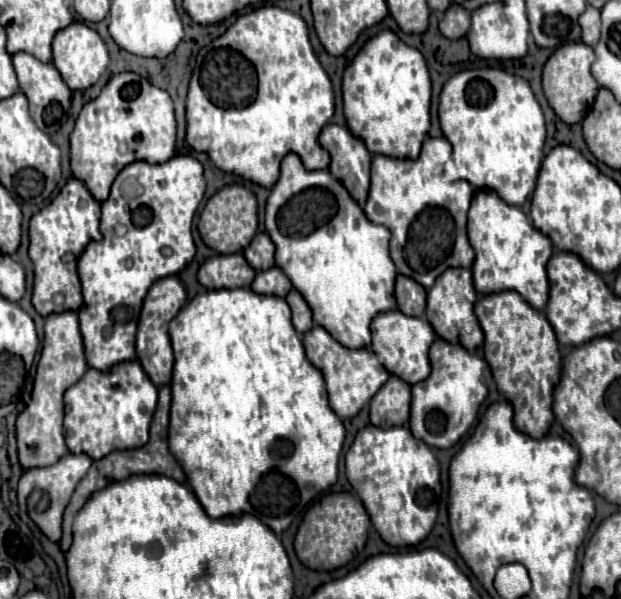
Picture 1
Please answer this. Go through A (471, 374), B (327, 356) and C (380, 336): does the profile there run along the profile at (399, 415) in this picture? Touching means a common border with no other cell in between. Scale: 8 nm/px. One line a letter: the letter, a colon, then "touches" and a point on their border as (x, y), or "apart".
A: touches (410, 406)
B: touches (378, 390)
C: touches (401, 379)

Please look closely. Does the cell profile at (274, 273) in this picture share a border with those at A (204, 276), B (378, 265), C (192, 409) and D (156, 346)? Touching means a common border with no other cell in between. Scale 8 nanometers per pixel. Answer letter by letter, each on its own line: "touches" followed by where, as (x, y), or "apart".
A: touches (253, 280)
B: touches (286, 275)
C: touches (266, 294)
D: apart

